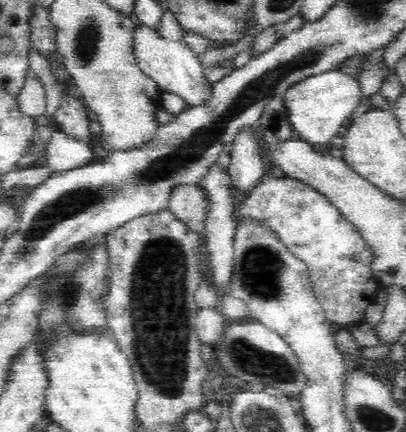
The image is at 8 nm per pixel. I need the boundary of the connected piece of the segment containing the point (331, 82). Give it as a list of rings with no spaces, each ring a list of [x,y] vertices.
[[[335,70],[298,82],[288,89],[284,96],[287,120],[291,123],[294,136],[310,145],[327,144],[342,134],[352,119],[352,112],[365,98],[356,79]]]

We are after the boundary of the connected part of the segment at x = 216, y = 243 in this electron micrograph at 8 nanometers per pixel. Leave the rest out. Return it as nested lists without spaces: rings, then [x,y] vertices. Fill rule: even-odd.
[[[213,166],[201,182],[201,187],[205,191],[207,198],[209,198],[209,212],[206,212],[205,229],[208,230],[206,234],[206,248],[208,258],[210,258],[210,278],[214,280],[214,287],[220,288],[222,292],[228,292],[228,284],[232,278],[232,260],[234,258],[234,237],[237,231],[236,219],[234,219],[234,208],[237,208],[239,199],[234,195],[234,188],[230,187],[230,175],[226,174],[224,170],[220,170],[218,166]]]

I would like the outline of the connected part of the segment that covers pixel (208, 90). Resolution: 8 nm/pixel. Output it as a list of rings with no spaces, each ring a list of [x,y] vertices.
[[[142,25],[134,32],[134,52],[142,73],[154,80],[161,91],[182,97],[186,105],[190,107],[206,105],[210,97],[214,96],[215,84],[209,83],[197,54],[192,52],[184,41],[166,40],[157,30]]]

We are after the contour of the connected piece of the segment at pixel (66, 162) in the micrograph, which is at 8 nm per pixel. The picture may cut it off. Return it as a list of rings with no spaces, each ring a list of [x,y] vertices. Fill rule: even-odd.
[[[60,130],[53,132],[46,155],[45,166],[58,174],[86,165],[92,159],[91,150],[81,138],[70,136]]]

